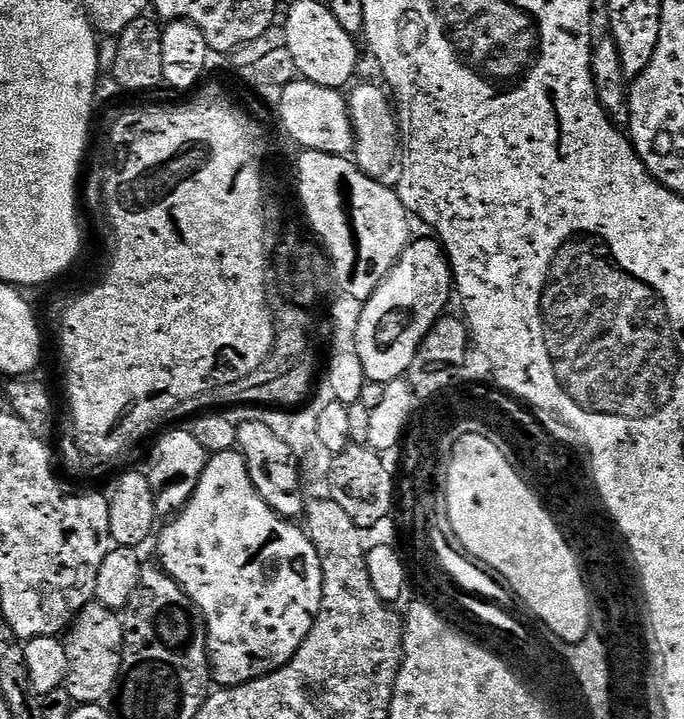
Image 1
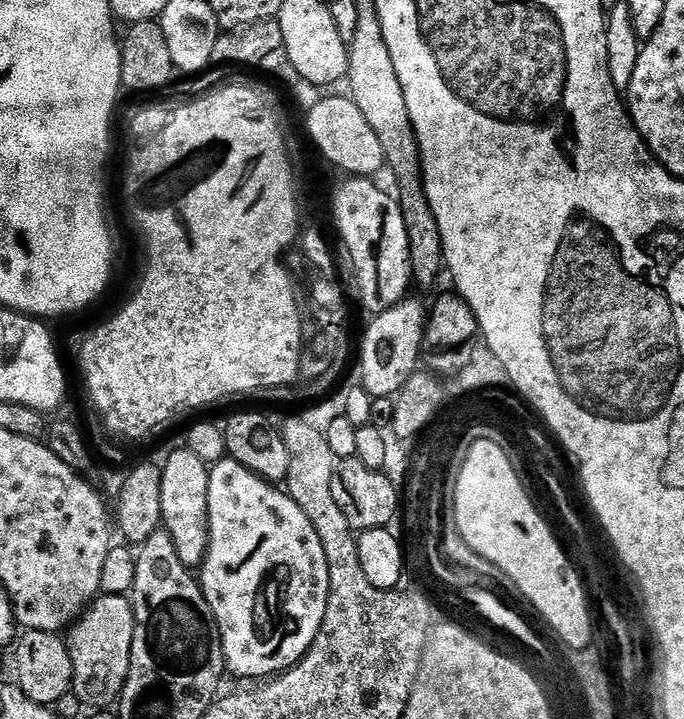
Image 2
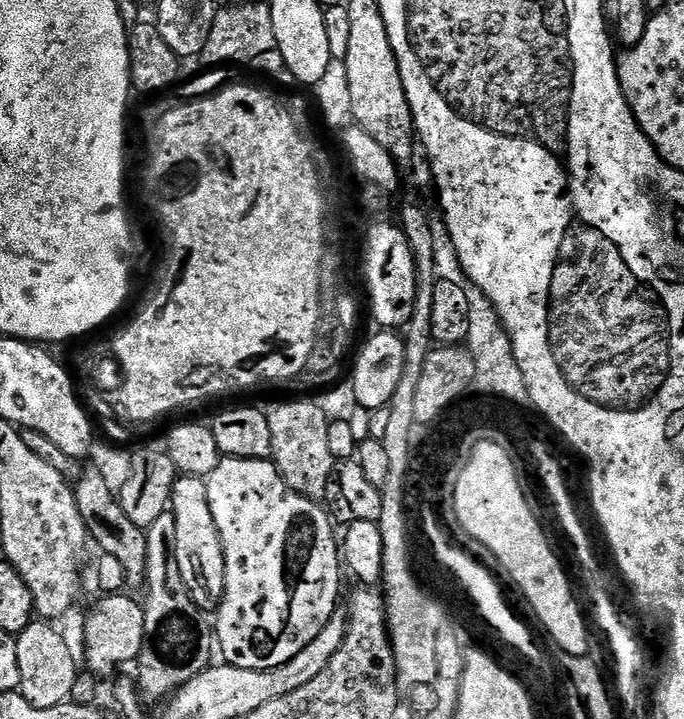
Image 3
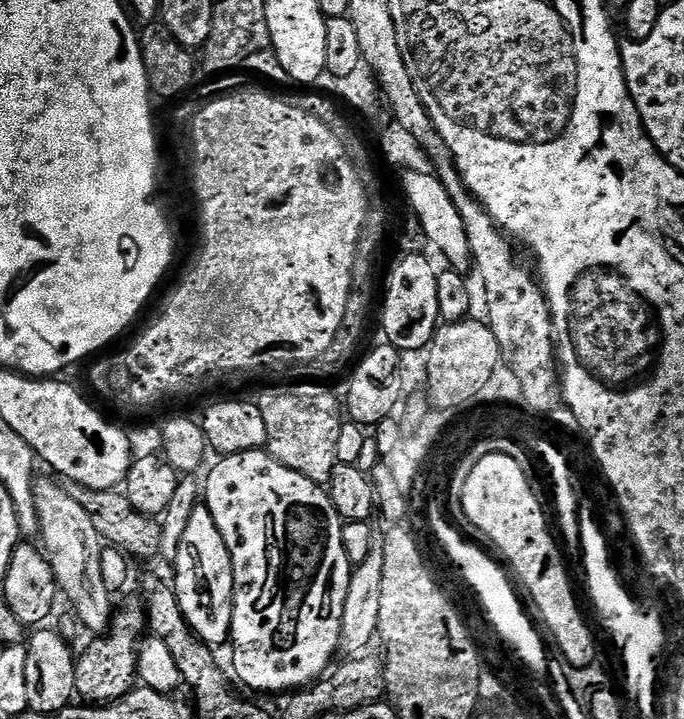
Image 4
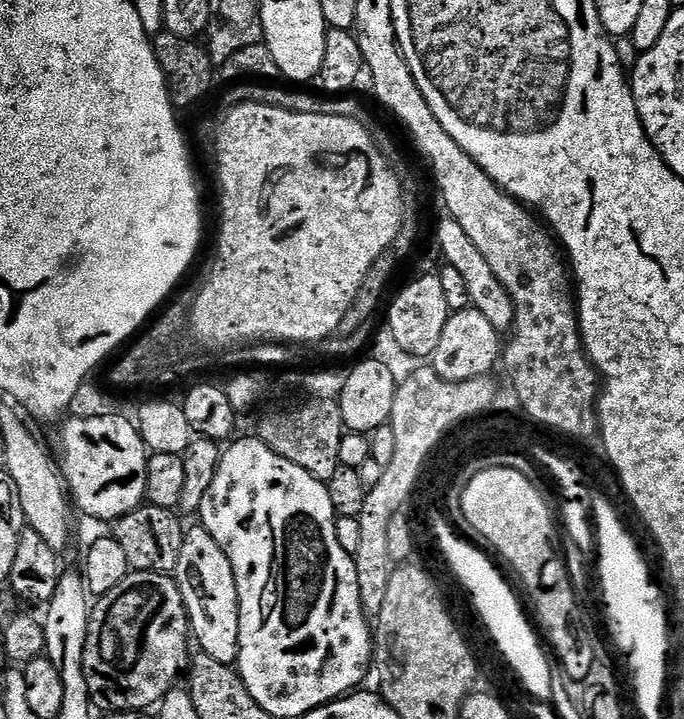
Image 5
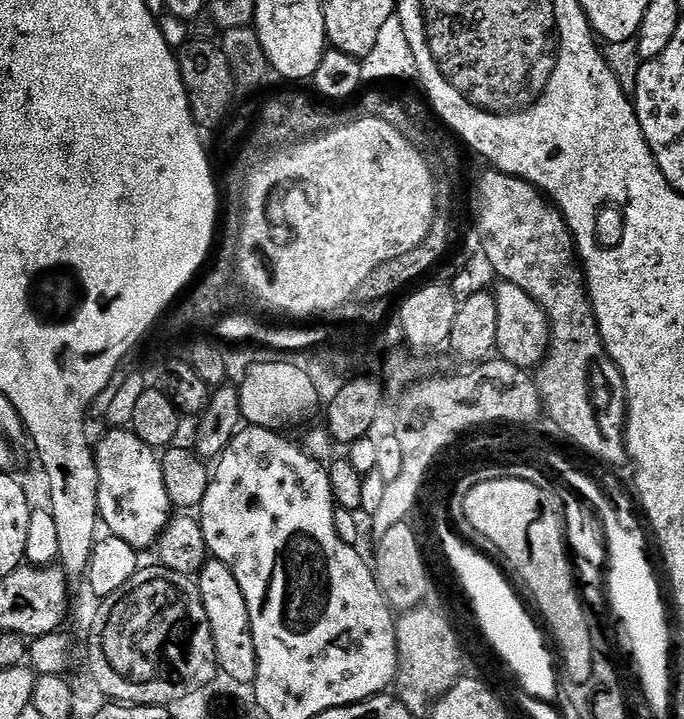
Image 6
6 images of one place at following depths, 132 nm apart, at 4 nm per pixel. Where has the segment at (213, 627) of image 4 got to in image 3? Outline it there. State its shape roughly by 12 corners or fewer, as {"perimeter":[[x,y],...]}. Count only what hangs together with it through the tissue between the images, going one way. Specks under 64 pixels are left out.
{"perimeter":[[181,475],[170,511],[182,582],[204,613],[224,597],[207,479]]}

